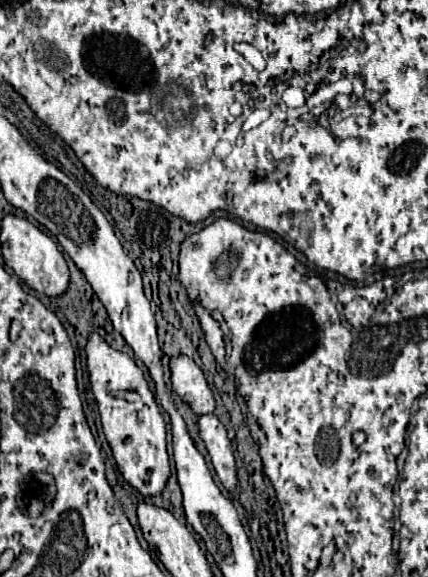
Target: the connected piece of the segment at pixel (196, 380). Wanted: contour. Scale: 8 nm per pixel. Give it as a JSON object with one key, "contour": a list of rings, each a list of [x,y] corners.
{"contour":[[[173,356],[169,362],[173,390],[193,408],[197,416],[211,414],[215,410],[215,400],[201,368],[187,356]]]}

